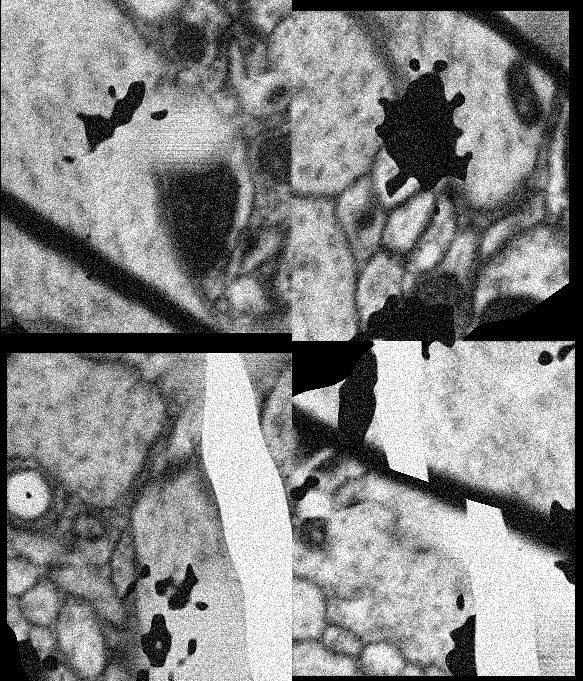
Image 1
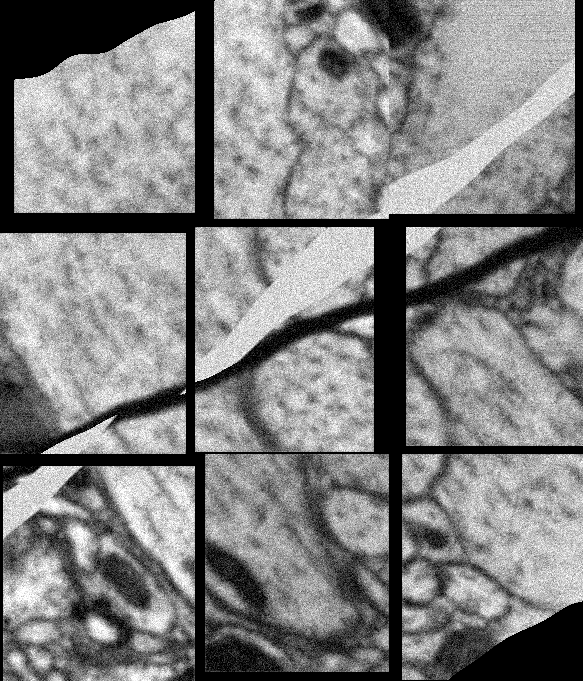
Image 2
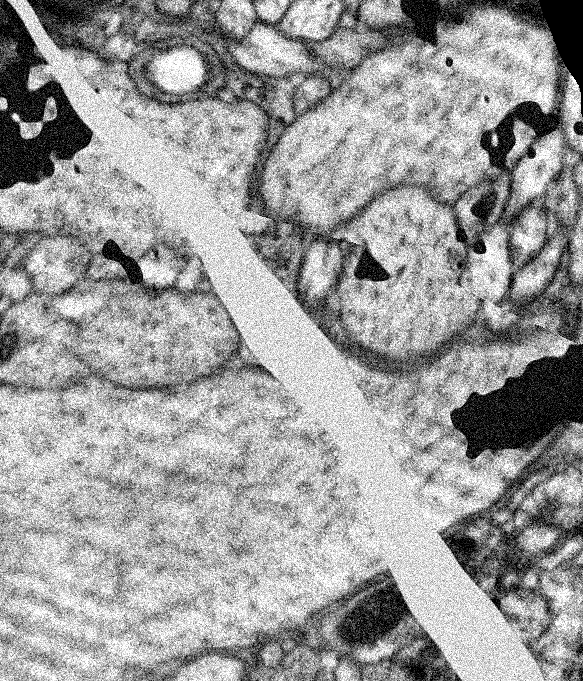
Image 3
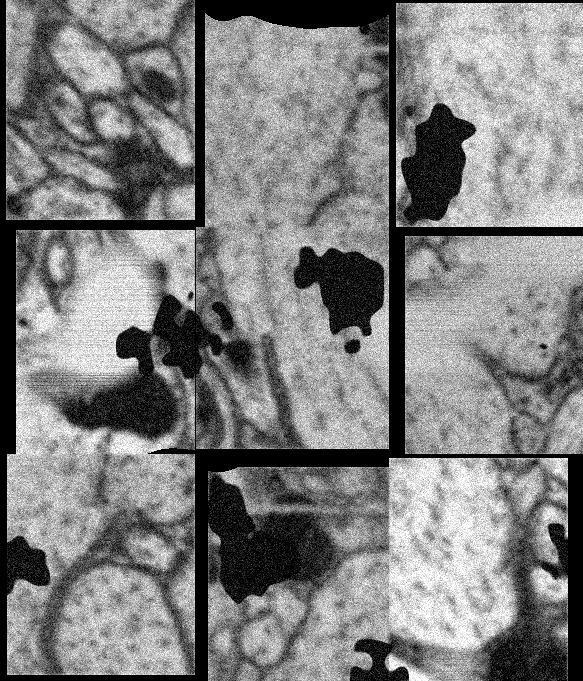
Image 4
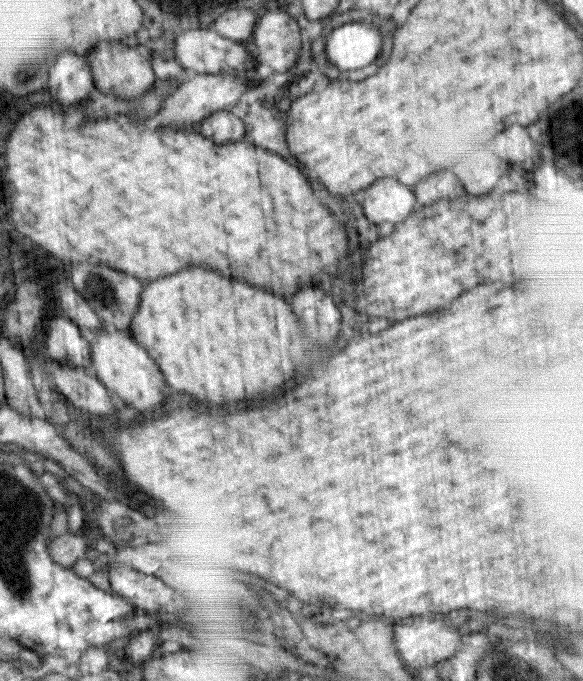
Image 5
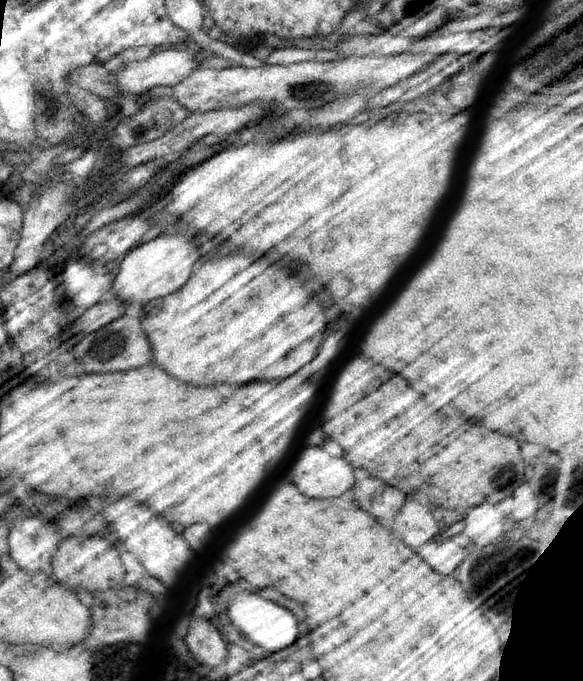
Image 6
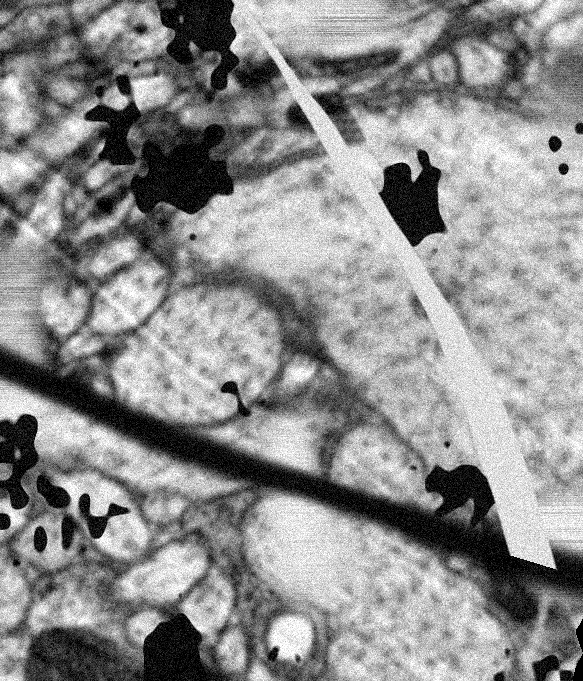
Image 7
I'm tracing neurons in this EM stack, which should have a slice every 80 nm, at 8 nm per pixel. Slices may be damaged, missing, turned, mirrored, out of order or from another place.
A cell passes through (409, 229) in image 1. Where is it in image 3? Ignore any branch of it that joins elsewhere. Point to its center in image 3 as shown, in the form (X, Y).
(528, 237)

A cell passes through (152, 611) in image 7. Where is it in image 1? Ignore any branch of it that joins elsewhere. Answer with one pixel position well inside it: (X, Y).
(42, 605)

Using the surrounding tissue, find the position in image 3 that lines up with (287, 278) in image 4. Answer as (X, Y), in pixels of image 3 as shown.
(293, 552)

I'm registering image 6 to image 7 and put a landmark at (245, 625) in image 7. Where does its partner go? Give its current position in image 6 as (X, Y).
(216, 610)

